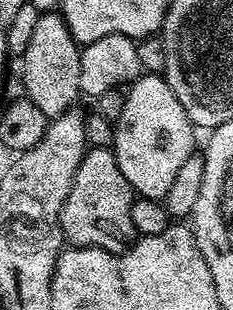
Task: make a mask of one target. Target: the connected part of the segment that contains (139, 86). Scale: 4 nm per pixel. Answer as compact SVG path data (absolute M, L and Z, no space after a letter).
M156 73L141 74L127 88L128 96L120 107L120 116L115 116L110 150L116 155L122 177L132 186L141 199L163 200L170 189L178 169L186 157L194 153L197 132L188 120L186 109L174 97L174 89Z

